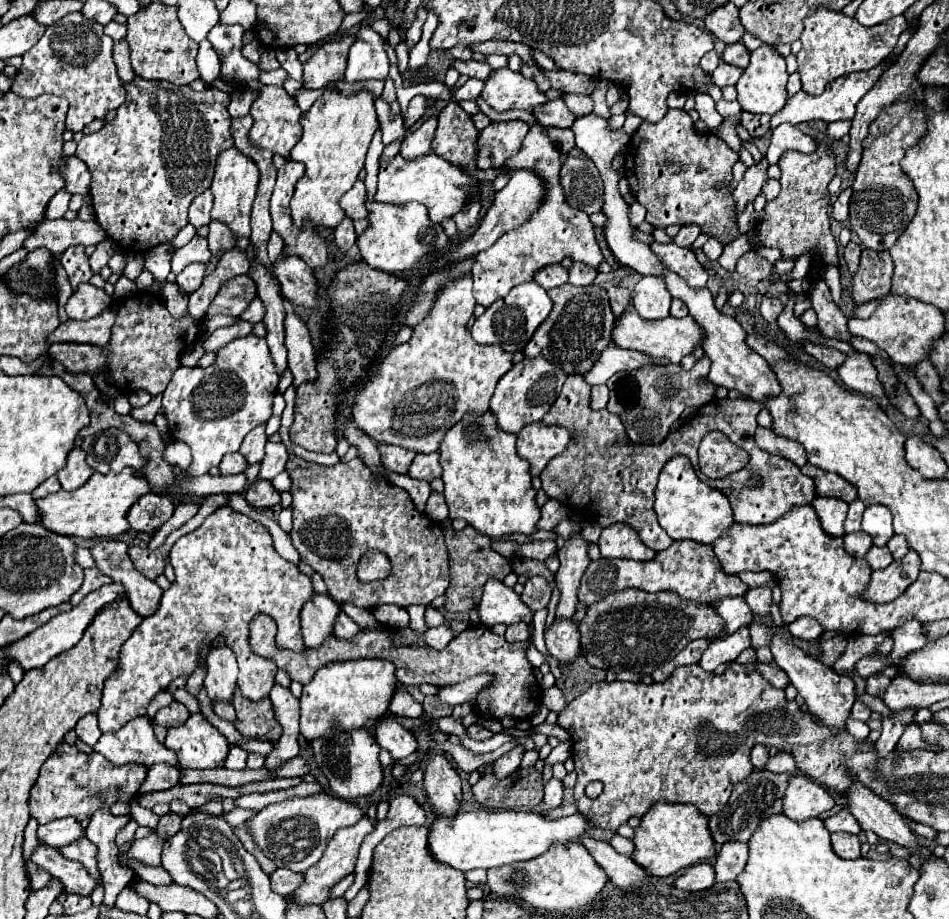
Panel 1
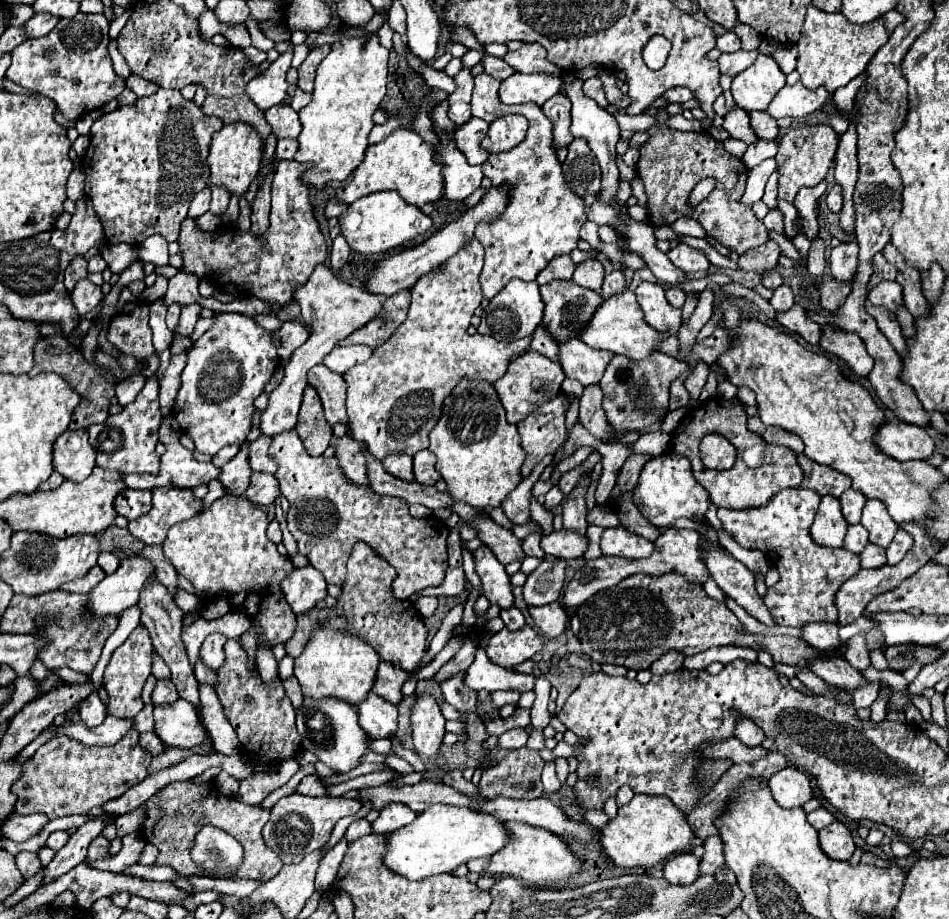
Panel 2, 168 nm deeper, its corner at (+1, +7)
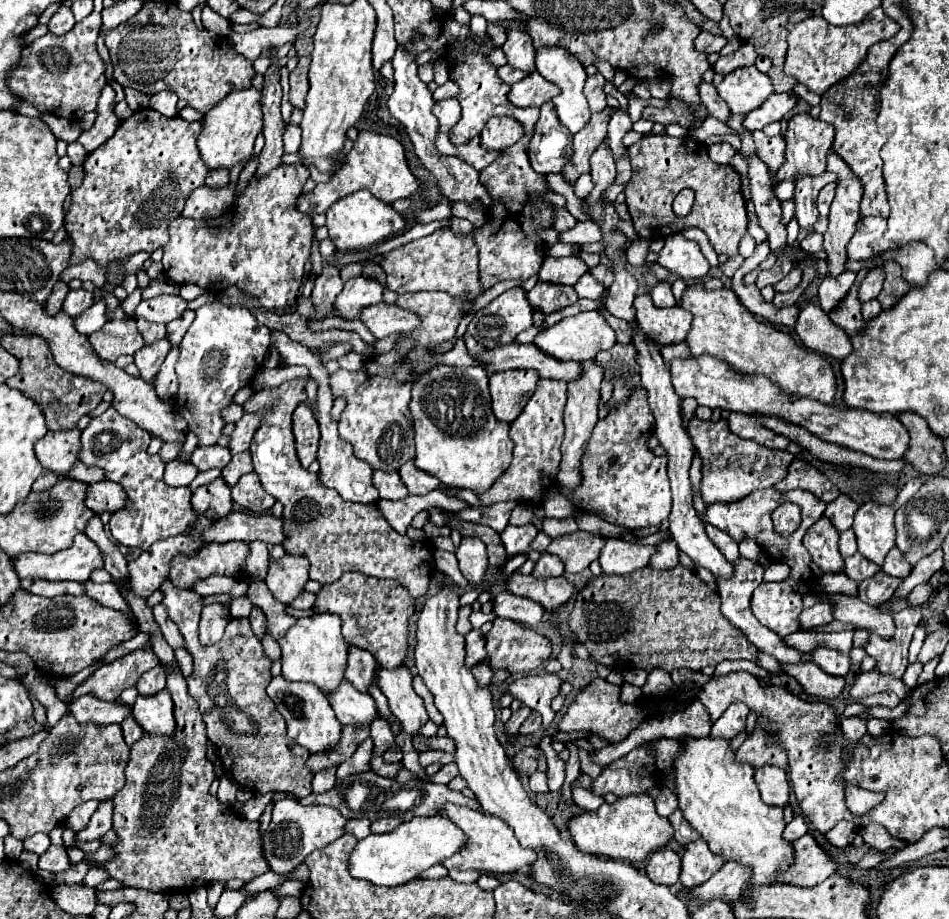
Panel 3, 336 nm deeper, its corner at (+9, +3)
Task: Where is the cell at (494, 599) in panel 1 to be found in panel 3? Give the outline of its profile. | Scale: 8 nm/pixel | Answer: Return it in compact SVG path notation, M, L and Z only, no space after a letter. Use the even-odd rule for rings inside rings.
M462 537L456 549L458 565L462 575L468 579L470 585L480 585L484 571L488 567L486 561L486 547L478 537Z

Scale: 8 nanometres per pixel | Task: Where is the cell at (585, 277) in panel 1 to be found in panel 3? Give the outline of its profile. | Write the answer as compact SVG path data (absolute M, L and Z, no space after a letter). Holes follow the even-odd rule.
M586 273L578 285L574 285L578 297L586 297L586 299L592 299L592 301L600 301L604 297L604 291L606 287L602 283L598 283L590 273Z

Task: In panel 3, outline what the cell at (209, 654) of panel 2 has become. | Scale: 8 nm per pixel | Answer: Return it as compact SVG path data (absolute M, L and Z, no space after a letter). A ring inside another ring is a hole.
M222 603L204 605L200 619L200 643L214 645L216 641L220 641L228 625L228 619L230 619L230 611Z

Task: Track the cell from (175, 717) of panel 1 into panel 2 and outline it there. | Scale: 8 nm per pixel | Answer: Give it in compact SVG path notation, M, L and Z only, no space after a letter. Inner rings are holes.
M160 679L154 693L152 693L152 703L154 705L170 705L170 703L174 703L178 699L180 699L180 695L178 695L174 683Z

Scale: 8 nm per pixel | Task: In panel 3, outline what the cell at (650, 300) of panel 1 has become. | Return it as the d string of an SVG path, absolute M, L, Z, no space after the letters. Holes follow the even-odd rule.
M648 295L636 297L636 319L640 329L658 345L674 345L684 341L690 323L692 313L684 311L682 307L670 307L670 309L658 309L650 301Z

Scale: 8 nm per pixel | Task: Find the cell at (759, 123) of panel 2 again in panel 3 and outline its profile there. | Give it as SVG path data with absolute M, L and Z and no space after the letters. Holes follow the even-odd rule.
M754 131L752 133L752 139L756 143L756 155L760 157L760 161L764 161L768 165L768 173L772 179L776 179L776 173L778 169L782 167L782 163L786 161L784 159L784 139L780 135L776 137L768 137L764 135L762 131Z

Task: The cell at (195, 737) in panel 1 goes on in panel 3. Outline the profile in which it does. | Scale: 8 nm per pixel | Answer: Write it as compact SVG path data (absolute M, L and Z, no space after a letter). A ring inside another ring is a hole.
M162 689L156 695L136 697L136 703L132 707L134 719L140 723L140 727L148 733L174 733L174 713L172 713L172 697L166 689Z

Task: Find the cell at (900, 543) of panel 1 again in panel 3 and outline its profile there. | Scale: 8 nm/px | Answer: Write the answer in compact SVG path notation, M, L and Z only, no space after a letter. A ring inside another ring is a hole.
M894 547L888 555L886 555L886 561L884 561L884 567L882 567L884 573L888 573L890 577L908 577L910 571L912 571L912 565L904 559L904 555Z

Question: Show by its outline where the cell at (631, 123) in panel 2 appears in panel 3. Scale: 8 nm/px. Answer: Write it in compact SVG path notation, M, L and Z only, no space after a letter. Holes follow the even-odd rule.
M596 71L594 75L588 75L584 85L584 95L592 113L600 112L607 107L606 94L604 93L604 77Z

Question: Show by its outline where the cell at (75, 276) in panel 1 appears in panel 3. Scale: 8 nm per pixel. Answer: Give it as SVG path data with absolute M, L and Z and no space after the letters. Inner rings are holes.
M58 281L50 293L50 297L46 299L46 305L44 305L44 311L50 313L50 315L56 315L60 309L62 309L62 301L66 297L66 293L70 291L70 287L62 281Z

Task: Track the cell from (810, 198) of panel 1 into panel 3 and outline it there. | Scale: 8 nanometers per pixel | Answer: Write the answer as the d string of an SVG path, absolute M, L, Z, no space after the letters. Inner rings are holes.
M798 113L792 115L788 121L788 131L786 131L786 165L778 171L778 181L782 179L794 179L798 173L822 173L826 171L826 155L832 147L834 139L834 127L830 123L824 123L820 119L810 117L810 113Z

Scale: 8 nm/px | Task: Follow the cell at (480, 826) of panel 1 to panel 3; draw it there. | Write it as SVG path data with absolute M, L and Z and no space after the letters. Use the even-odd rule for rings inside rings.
M414 817L408 823L402 823L392 833L374 835L360 839L352 853L348 855L348 871L354 879L364 879L372 885L384 885L384 887L396 887L412 881L418 873L430 869L436 863L442 863L442 859L450 857L458 849L462 849L462 841L466 841L466 835L444 817Z

